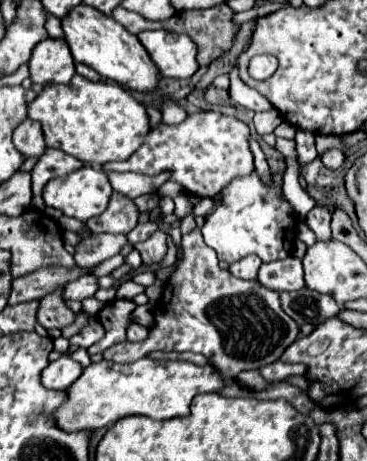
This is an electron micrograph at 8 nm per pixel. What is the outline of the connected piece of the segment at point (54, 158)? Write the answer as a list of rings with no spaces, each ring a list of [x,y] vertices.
[[[46,149],[44,155],[40,157],[40,161],[36,163],[36,167],[32,169],[32,193],[34,193],[34,197],[32,197],[30,209],[36,209],[36,211],[46,209],[46,205],[42,201],[42,189],[50,179],[70,175],[82,167],[84,167],[84,163],[78,161],[76,157],[66,155],[60,149]]]

